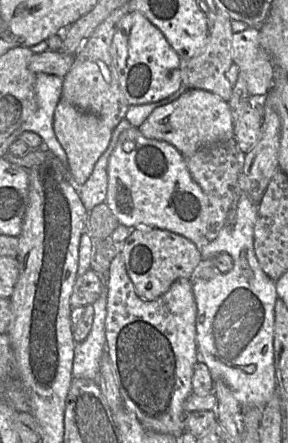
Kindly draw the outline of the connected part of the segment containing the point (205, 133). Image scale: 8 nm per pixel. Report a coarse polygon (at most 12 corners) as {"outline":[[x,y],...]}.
{"outline":[[187,89],[138,129],[184,157],[234,138],[228,102]]}

